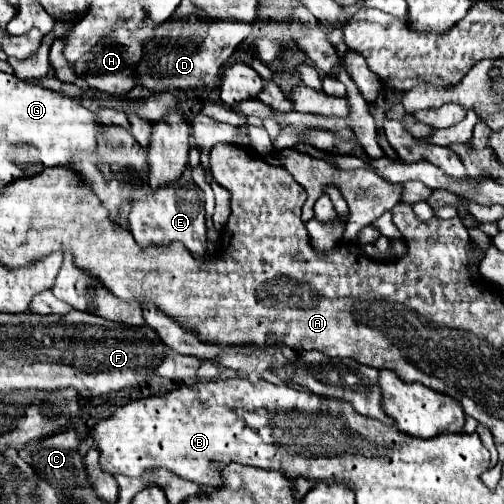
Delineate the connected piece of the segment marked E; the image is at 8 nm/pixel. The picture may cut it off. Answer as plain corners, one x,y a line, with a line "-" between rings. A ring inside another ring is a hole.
132,179
132,185
134,185
132,193
134,207
128,221
138,245
150,247
150,245
182,243
196,261
204,263
210,259
206,225
204,225
204,193
196,185
180,181
176,187
170,185
170,189
164,189
162,193
150,193
136,179

